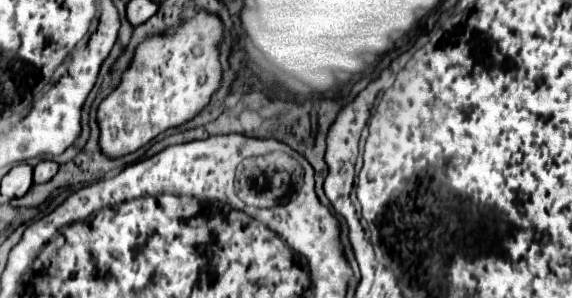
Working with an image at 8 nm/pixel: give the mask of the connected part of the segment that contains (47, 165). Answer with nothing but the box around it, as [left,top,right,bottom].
[34,160,58,184]

